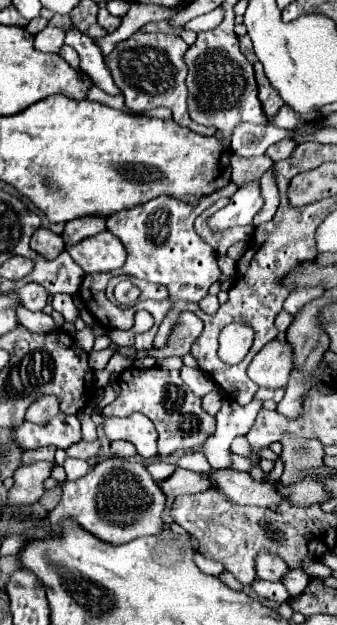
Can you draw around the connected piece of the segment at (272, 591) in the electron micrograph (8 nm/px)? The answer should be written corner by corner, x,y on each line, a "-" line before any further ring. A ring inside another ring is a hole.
260,578
254,580
252,590
254,590
258,596
268,598
268,600
274,600
274,602
286,602
288,596
290,596
290,594
286,592
286,588
284,588
282,582
264,582
264,580
260,580

